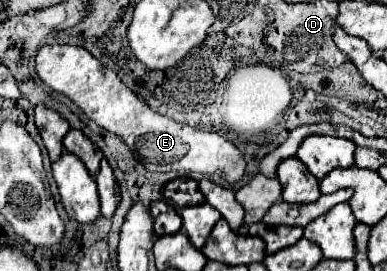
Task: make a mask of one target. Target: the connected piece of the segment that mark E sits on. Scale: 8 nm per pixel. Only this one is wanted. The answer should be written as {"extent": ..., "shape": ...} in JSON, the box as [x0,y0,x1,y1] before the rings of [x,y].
{"extent":[36,44,244,184],"shape":[[[68,44],[44,46],[36,56],[36,72],[48,88],[62,92],[76,102],[90,120],[120,136],[150,172],[188,170],[204,176],[218,174],[230,184],[244,176],[244,156],[232,142],[216,132],[202,132],[154,112],[118,78],[116,72],[104,68],[86,48]]]}

